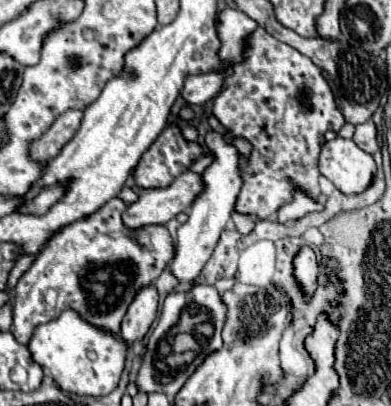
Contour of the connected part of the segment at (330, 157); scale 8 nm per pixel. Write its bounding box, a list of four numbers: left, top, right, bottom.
[319,137,373,195]

